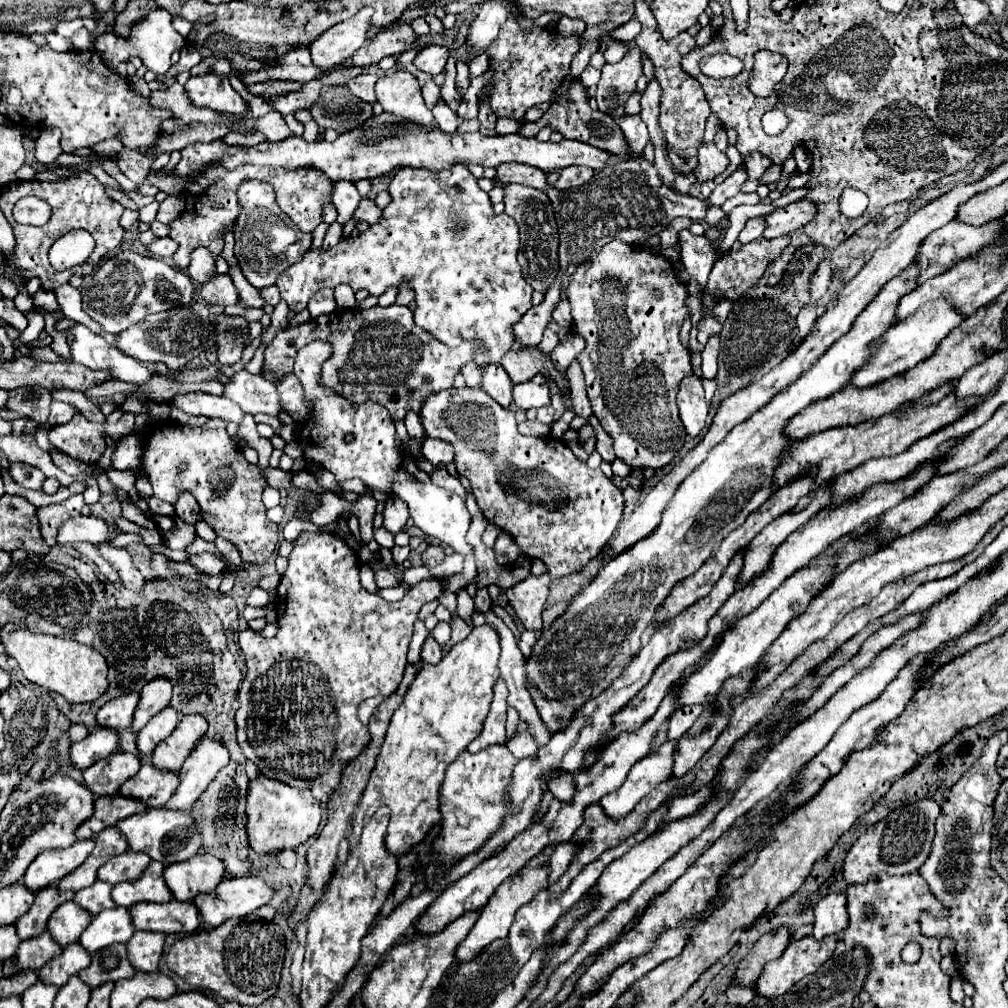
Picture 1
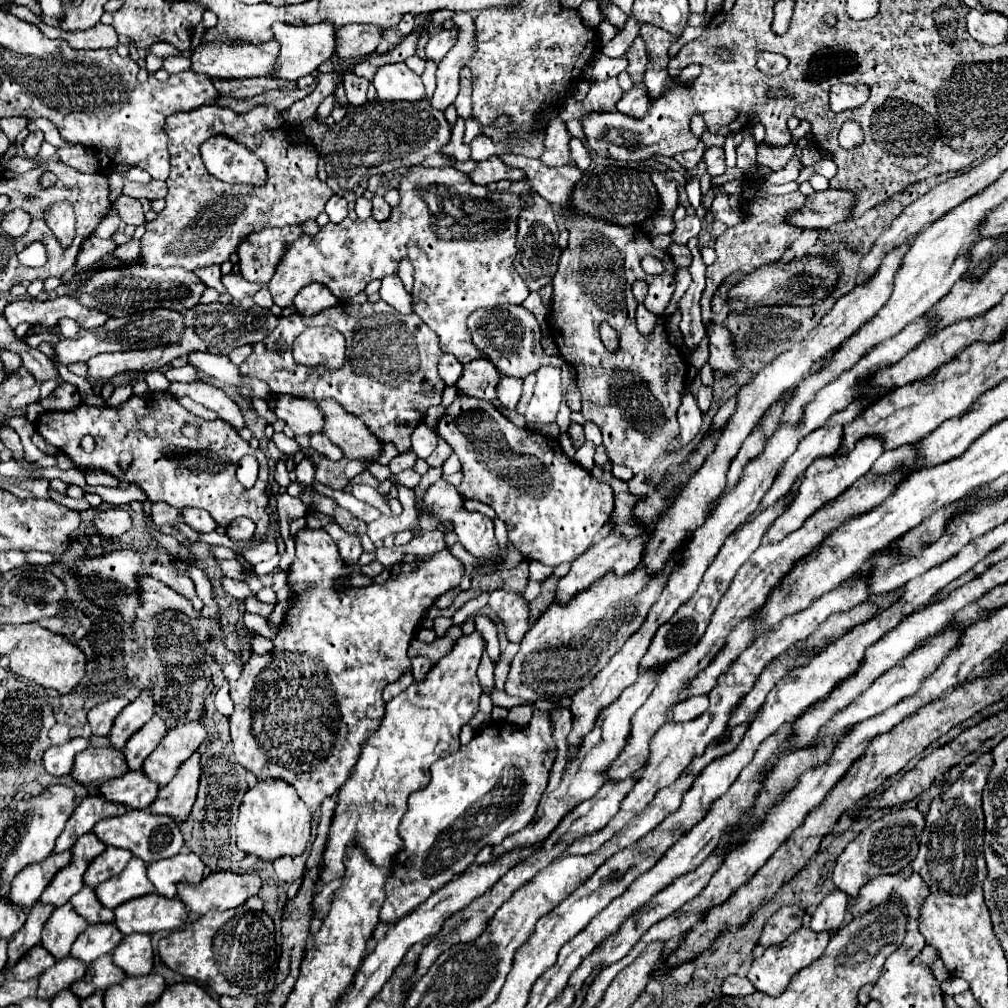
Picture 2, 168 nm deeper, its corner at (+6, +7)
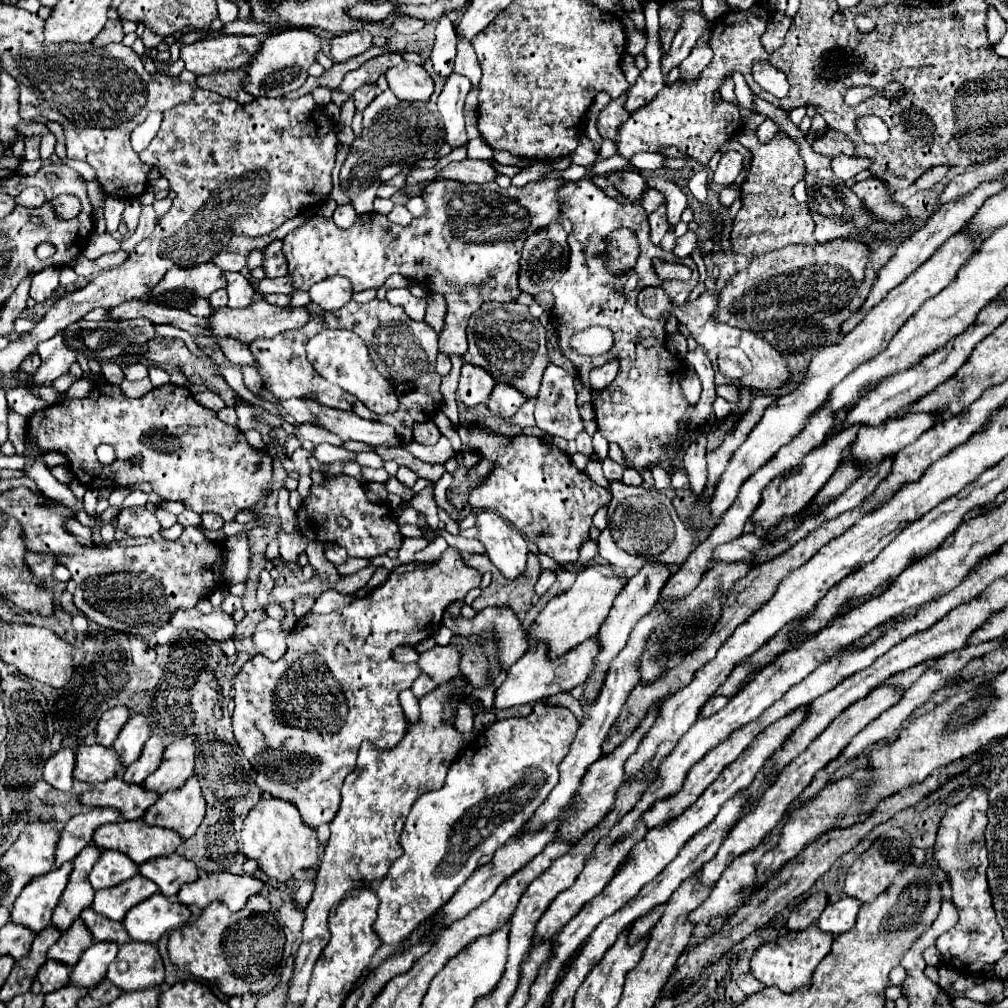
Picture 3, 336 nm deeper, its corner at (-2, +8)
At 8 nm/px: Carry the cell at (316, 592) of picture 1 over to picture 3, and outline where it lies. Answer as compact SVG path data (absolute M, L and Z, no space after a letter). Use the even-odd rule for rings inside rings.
M449 546L439 562L409 562L397 566L383 586L371 590L363 598L355 598L345 608L329 614L305 614L301 618L305 626L295 626L287 636L289 650L281 660L269 662L253 656L241 668L233 686L233 732L245 758L257 770L255 782L261 792L295 802L303 822L313 828L331 822L339 810L343 780L347 772L355 768L359 744L363 740L371 740L381 750L393 748L407 730L407 720L397 694L411 688L413 680L421 674L421 668L419 664L397 662L393 658L393 650L399 646L415 646L425 638L435 636L445 608L457 600L463 600L469 590L479 586L479 582L481 572L465 564L461 552Z

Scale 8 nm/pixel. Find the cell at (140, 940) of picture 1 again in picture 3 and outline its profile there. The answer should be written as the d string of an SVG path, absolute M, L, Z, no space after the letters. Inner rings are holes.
M135 940L119 946L119 956L115 962L109 964L109 972L107 972L107 978L125 992L159 986L159 984L163 984L163 976L165 976L163 960L161 960L157 946L155 944L139 944Z

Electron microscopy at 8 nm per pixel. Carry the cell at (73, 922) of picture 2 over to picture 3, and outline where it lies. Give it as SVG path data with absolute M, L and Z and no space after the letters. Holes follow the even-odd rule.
M77 918L67 930L61 932L59 942L55 942L49 948L47 958L59 960L59 962L69 964L69 966L75 966L79 956L89 948L91 942L93 942L93 936L87 930L87 924L83 924L83 920Z

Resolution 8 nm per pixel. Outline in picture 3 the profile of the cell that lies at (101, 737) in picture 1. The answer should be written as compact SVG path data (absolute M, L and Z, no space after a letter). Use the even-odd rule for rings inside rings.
M61 748L55 752L43 768L43 780L47 780L57 790L71 790L73 784L73 768L75 768L75 750Z

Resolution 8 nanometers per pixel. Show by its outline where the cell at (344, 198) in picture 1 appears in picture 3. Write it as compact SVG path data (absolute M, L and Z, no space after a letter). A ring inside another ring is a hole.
M341 204L333 212L333 220L339 228L349 228L355 222L355 216L357 216L357 212L355 212L353 204Z

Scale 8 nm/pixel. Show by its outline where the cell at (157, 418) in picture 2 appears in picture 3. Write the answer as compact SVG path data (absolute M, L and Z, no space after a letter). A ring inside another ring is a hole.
M95 384L91 394L83 400L65 400L57 402L43 412L35 412L29 422L27 422L29 436L33 436L43 452L57 450L65 454L69 468L73 476L89 486L89 488L99 488L99 486L131 486L139 482L151 484L153 492L159 494L165 500L175 500L181 502L187 510L193 510L197 514L203 512L215 512L219 514L225 522L235 520L235 516L241 510L251 510L255 504L259 504L263 498L269 496L269 488L265 484L273 482L273 458L265 450L253 448L247 440L245 434L237 426L223 424L217 414L199 402L193 400L189 388L185 386L175 386L175 384L165 384L159 388L153 388L141 398L127 398L121 394L119 386L115 384ZM193 434L207 434L209 438L201 438L199 442L193 440L189 442L189 436ZM99 444L111 444L115 448L117 460L111 466L103 466L97 456L95 448ZM141 454L143 460L139 466L129 466L129 458Z

